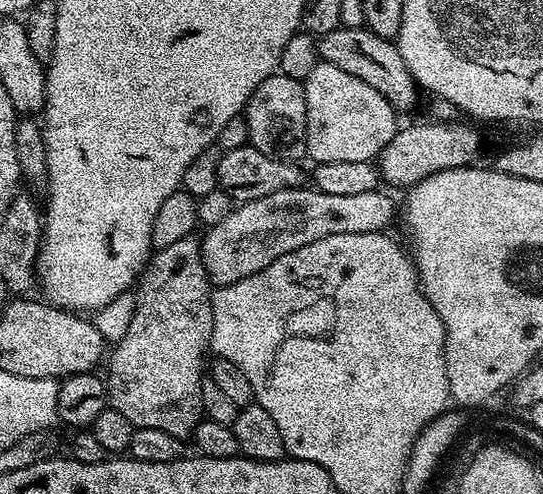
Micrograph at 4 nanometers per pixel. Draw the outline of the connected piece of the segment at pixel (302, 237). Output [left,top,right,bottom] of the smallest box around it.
[201,185,394,286]

